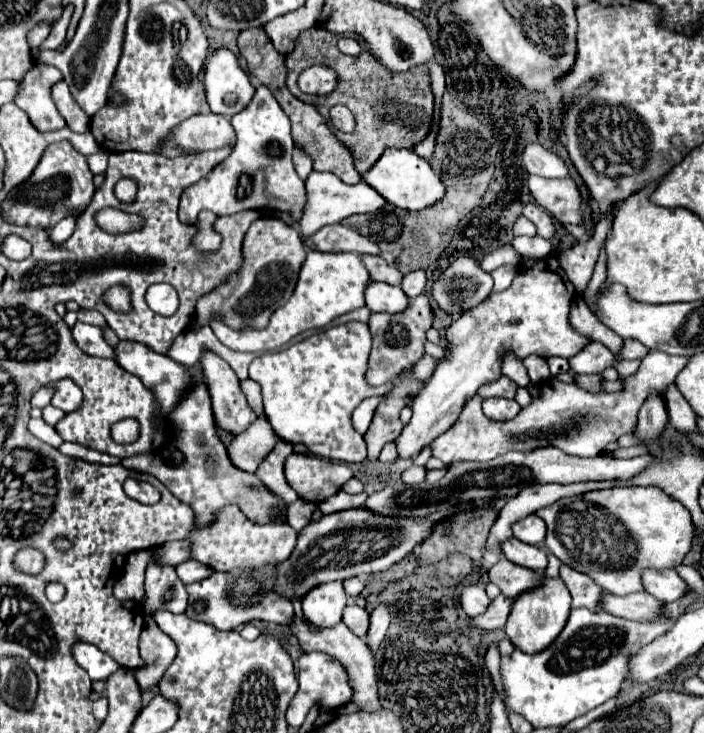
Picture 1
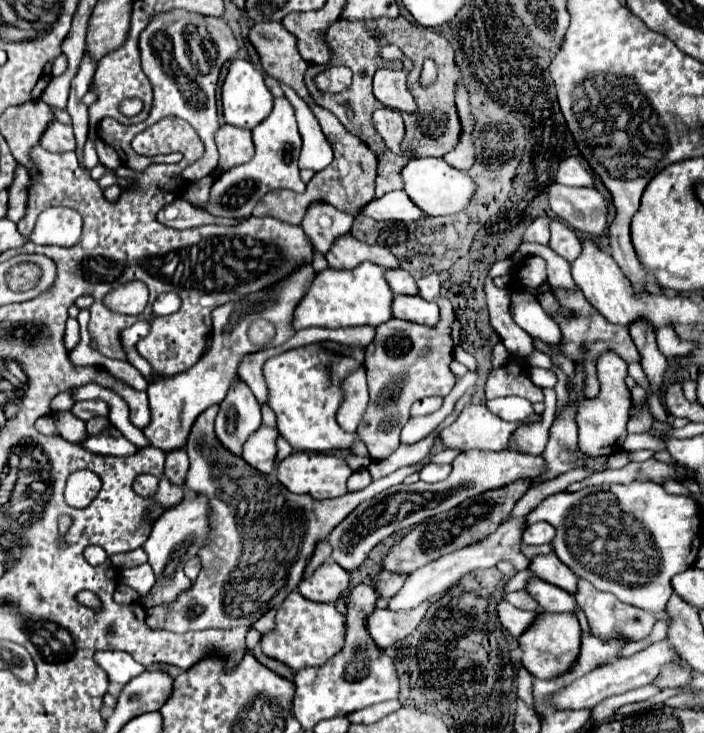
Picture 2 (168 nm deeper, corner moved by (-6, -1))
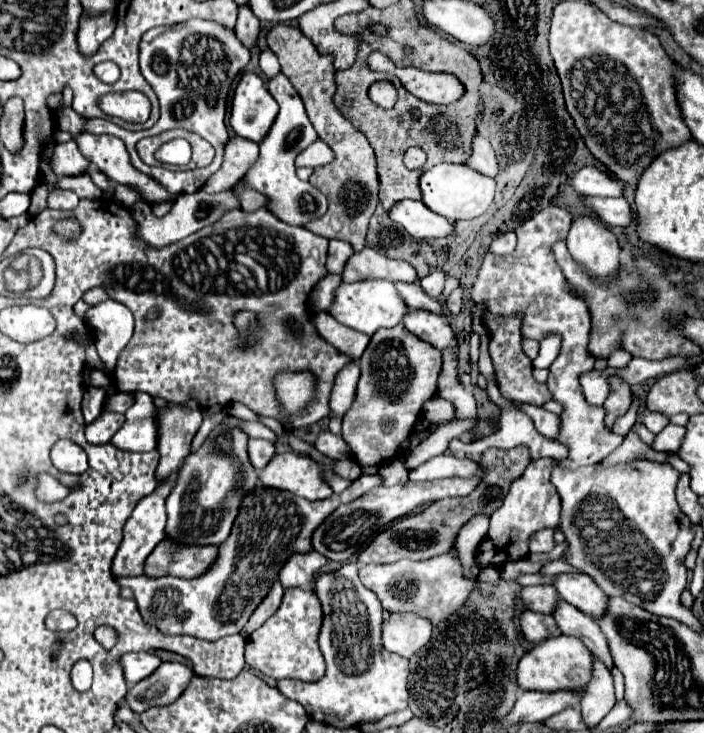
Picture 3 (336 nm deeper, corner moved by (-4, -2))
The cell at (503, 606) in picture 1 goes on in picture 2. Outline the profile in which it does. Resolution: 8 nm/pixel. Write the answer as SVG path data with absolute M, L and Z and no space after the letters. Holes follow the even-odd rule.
M515 591L515 593L505 595L505 601L513 603L515 607L525 609L525 611L537 611L537 609L539 609L539 605L537 605L537 603L535 603L527 593L523 593L523 591Z

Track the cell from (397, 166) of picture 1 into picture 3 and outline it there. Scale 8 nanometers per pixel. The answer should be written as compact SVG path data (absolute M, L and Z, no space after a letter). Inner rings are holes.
M437 164L421 176L421 192L423 192L423 204L429 210L453 222L473 220L485 214L485 210L491 206L493 196L495 196L495 180L475 172L467 164L461 164L461 166L459 164Z

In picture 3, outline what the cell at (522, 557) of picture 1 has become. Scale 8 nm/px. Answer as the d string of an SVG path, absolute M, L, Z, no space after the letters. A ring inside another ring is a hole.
M559 574L555 580L559 596L591 618L605 616L609 598L587 574Z

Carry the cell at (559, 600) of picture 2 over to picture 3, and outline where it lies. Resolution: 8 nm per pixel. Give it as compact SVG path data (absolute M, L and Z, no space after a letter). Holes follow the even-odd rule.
M565 600L557 604L557 612L553 614L553 618L557 620L557 626L561 628L563 634L579 638L589 648L589 652L607 666L607 670L613 670L615 664L609 654L607 638L593 618L589 618L587 614L581 614L581 610L577 610L575 606L569 606Z

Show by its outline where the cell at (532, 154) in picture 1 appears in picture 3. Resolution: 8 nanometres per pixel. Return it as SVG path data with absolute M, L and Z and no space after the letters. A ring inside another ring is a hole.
M585 166L573 174L573 188L585 196L601 198L621 198L625 194L625 184L621 184L613 174L601 172L595 166Z

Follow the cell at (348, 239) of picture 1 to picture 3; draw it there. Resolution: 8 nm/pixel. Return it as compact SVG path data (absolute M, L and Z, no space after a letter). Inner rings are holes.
M365 248L359 254L353 254L347 260L347 266L343 272L345 282L361 282L367 278L381 278L381 280L407 282L407 284L413 284L419 280L415 268L409 262L387 258L371 248Z

